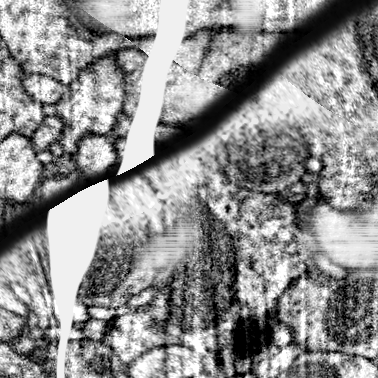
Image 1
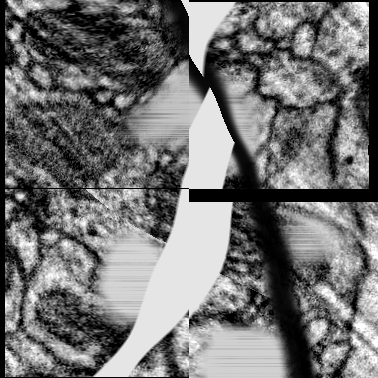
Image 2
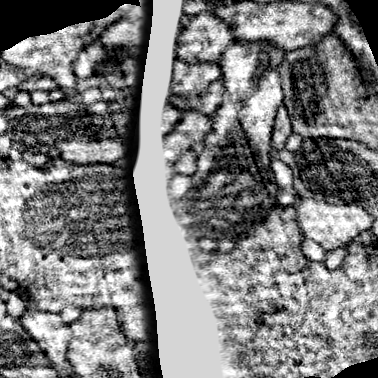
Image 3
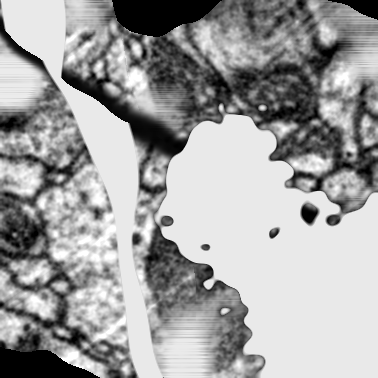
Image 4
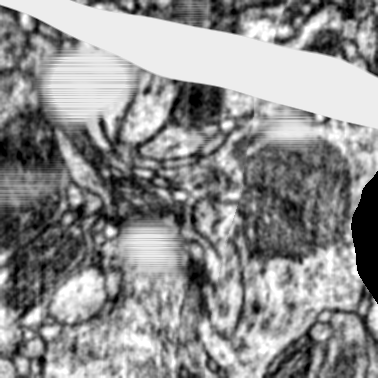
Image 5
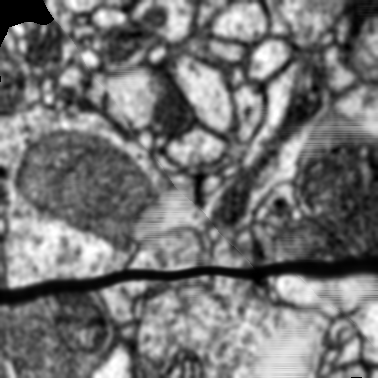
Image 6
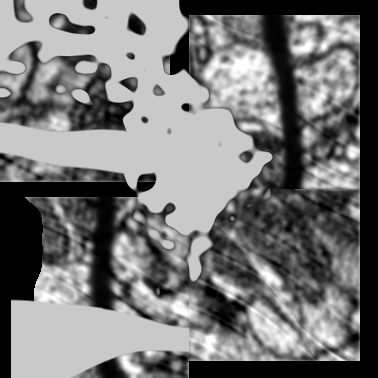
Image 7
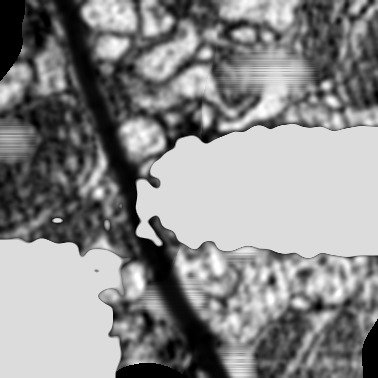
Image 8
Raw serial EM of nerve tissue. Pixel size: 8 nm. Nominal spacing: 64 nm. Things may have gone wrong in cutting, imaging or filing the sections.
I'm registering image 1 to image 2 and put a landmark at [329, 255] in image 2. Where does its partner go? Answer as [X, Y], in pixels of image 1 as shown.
[250, 52]

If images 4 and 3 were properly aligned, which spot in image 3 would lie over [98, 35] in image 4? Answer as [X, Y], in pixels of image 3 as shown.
[362, 261]

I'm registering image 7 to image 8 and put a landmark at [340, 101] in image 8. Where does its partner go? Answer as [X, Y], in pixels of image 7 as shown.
[76, 260]

